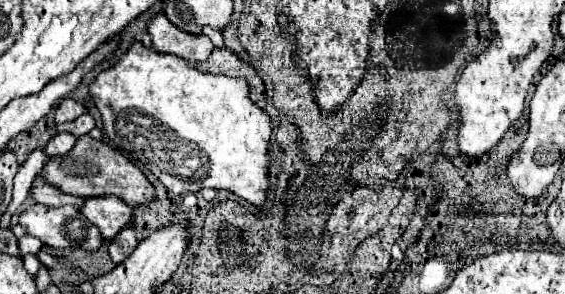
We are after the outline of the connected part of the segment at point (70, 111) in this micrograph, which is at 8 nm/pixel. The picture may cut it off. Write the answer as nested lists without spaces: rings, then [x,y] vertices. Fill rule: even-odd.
[[[67,97],[55,109],[55,123],[61,125],[61,123],[67,123],[67,121],[73,121],[73,119],[77,119],[83,113],[85,113],[85,107],[79,101]]]

